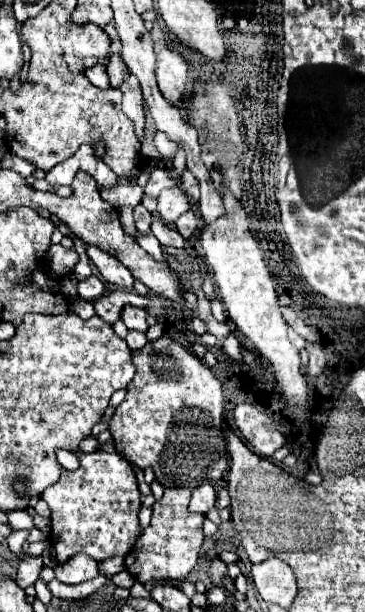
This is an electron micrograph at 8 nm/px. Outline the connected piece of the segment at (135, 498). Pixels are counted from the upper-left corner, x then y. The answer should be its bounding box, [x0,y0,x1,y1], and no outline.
[42,449,140,563]

